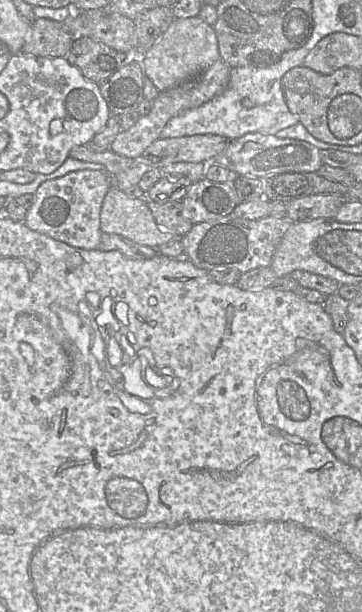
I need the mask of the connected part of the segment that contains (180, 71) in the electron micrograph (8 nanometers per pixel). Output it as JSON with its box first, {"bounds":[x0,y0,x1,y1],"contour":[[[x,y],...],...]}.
{"bounds":[142,16,220,92],"contour":[[[199,16],[176,18],[160,39],[142,56],[143,73],[162,92],[194,78],[220,59],[214,27]]]}

